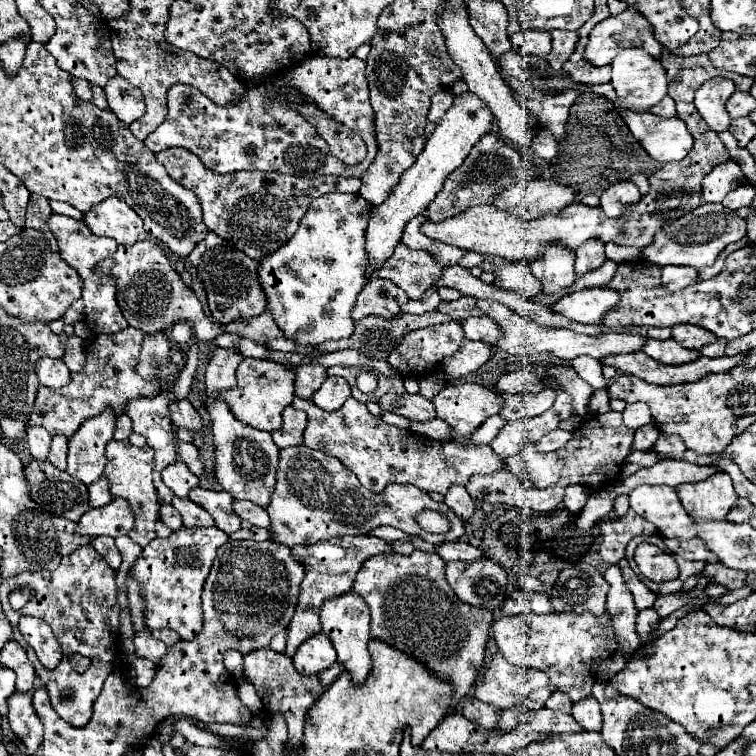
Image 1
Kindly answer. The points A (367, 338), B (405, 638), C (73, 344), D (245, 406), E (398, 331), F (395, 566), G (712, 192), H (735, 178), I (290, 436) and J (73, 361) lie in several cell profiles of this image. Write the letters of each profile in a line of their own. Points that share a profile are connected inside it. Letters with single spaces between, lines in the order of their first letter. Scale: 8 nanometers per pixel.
A E
B F
C J
D
G H
I

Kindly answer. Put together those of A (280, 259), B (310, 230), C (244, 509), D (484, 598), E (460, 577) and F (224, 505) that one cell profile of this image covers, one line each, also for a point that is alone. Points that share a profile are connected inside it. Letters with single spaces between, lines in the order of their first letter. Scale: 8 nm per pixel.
A B
C
D E
F

